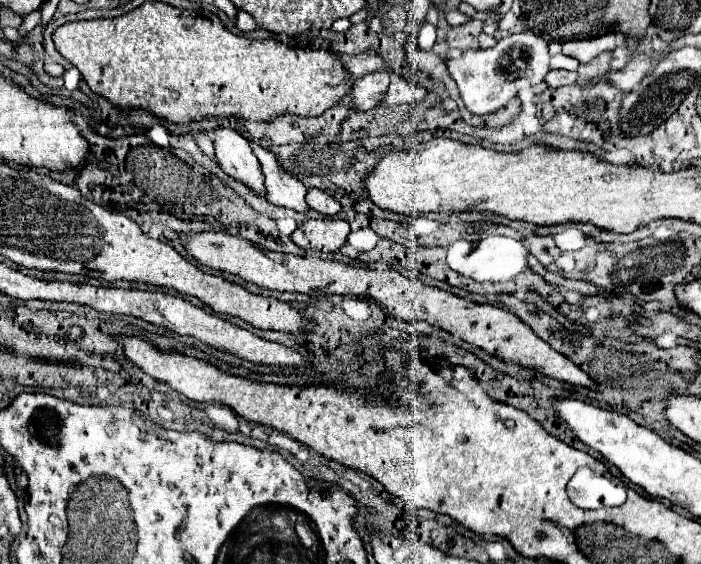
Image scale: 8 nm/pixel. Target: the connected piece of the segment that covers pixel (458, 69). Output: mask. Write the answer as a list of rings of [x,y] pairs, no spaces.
[[[535,32],[509,34],[501,38],[493,48],[487,50],[449,50],[449,72],[459,86],[459,94],[473,114],[491,114],[503,108],[511,98],[519,94],[521,88],[529,88],[545,80],[549,72],[549,42]]]

